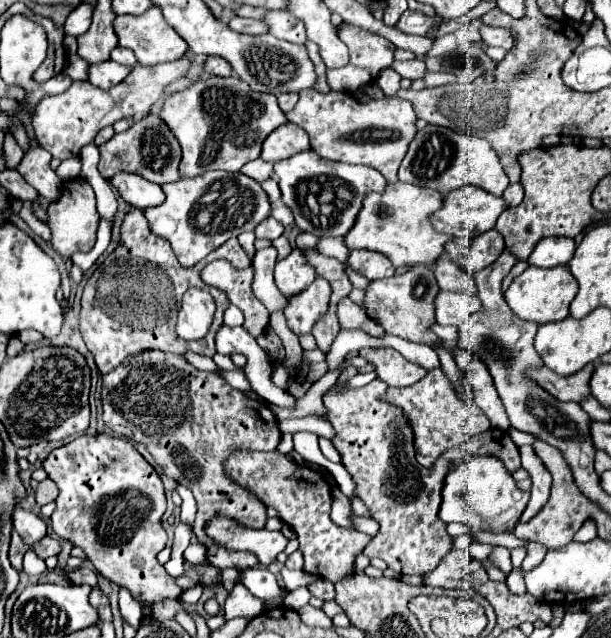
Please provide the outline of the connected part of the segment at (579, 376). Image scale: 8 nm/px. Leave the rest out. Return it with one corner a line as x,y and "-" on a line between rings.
594,363
586,365
584,369
580,369
574,375
562,377
556,375
554,371
542,367
538,371
530,371
530,377
536,379
544,389
548,389
548,393
552,393
556,399
560,401
584,401
590,395
590,377
594,373

